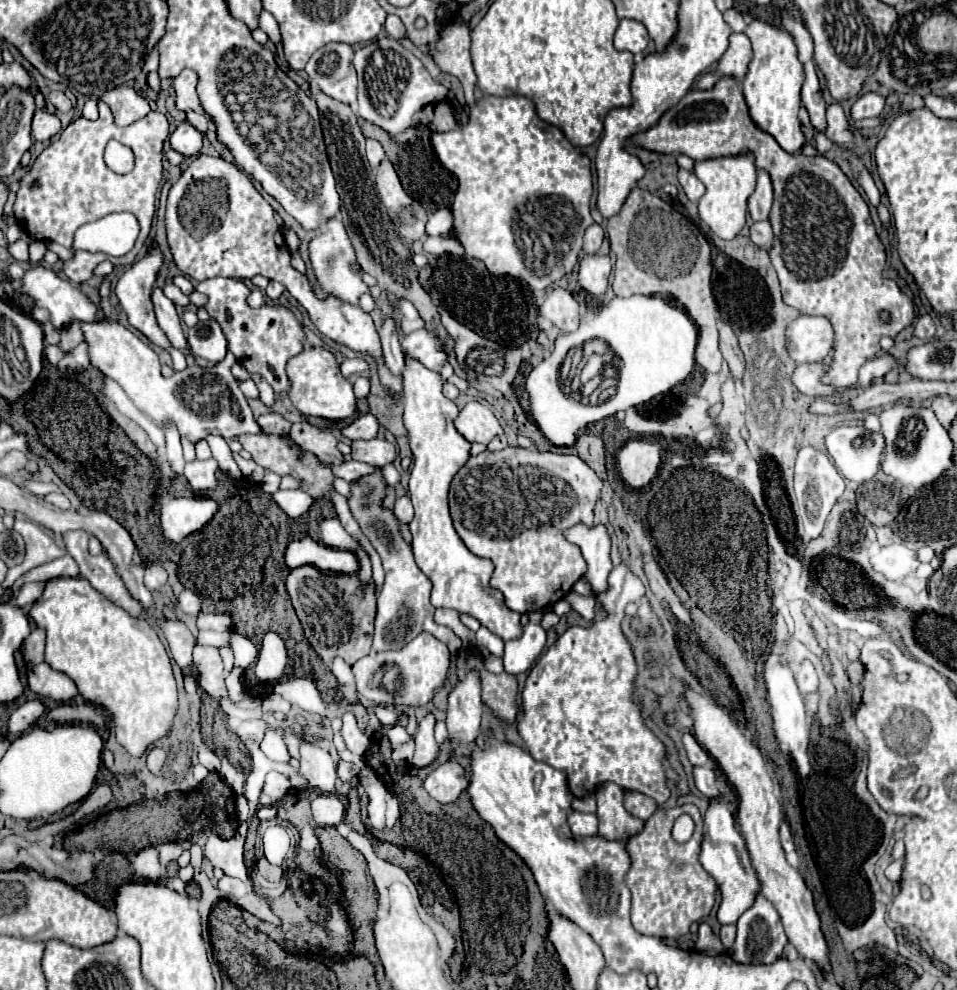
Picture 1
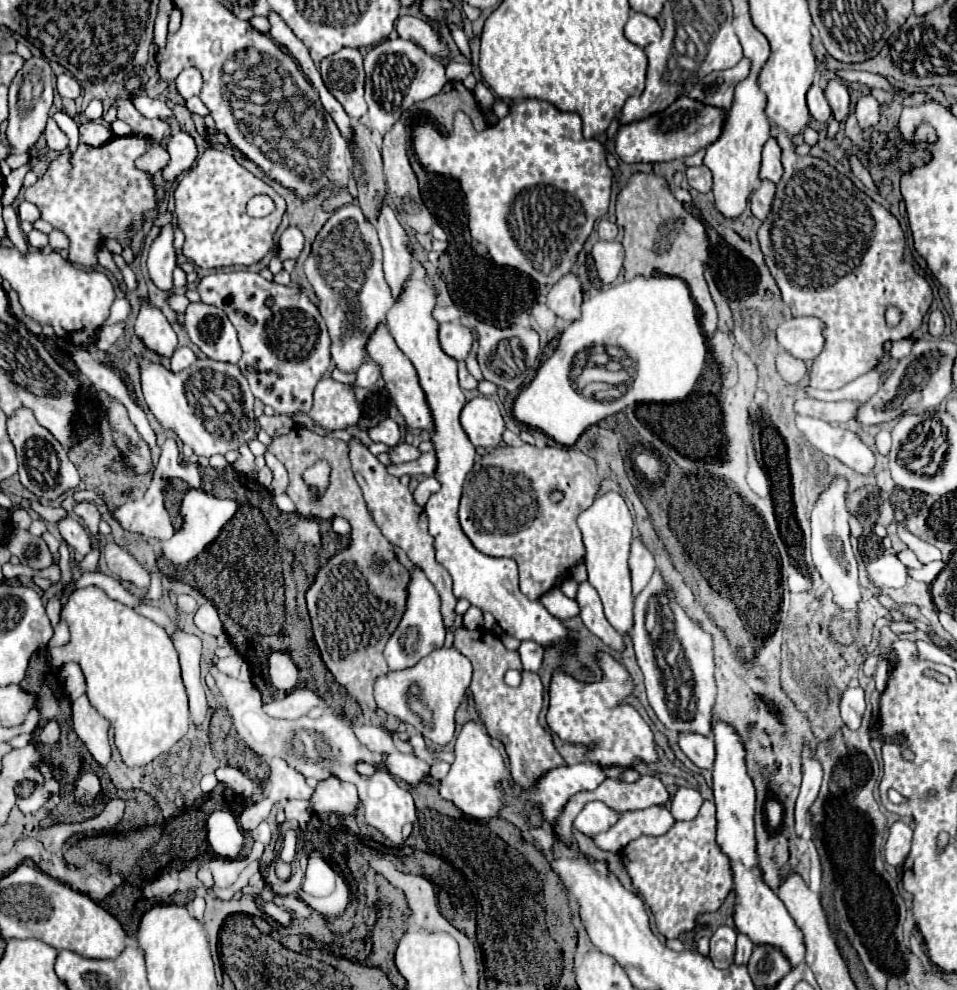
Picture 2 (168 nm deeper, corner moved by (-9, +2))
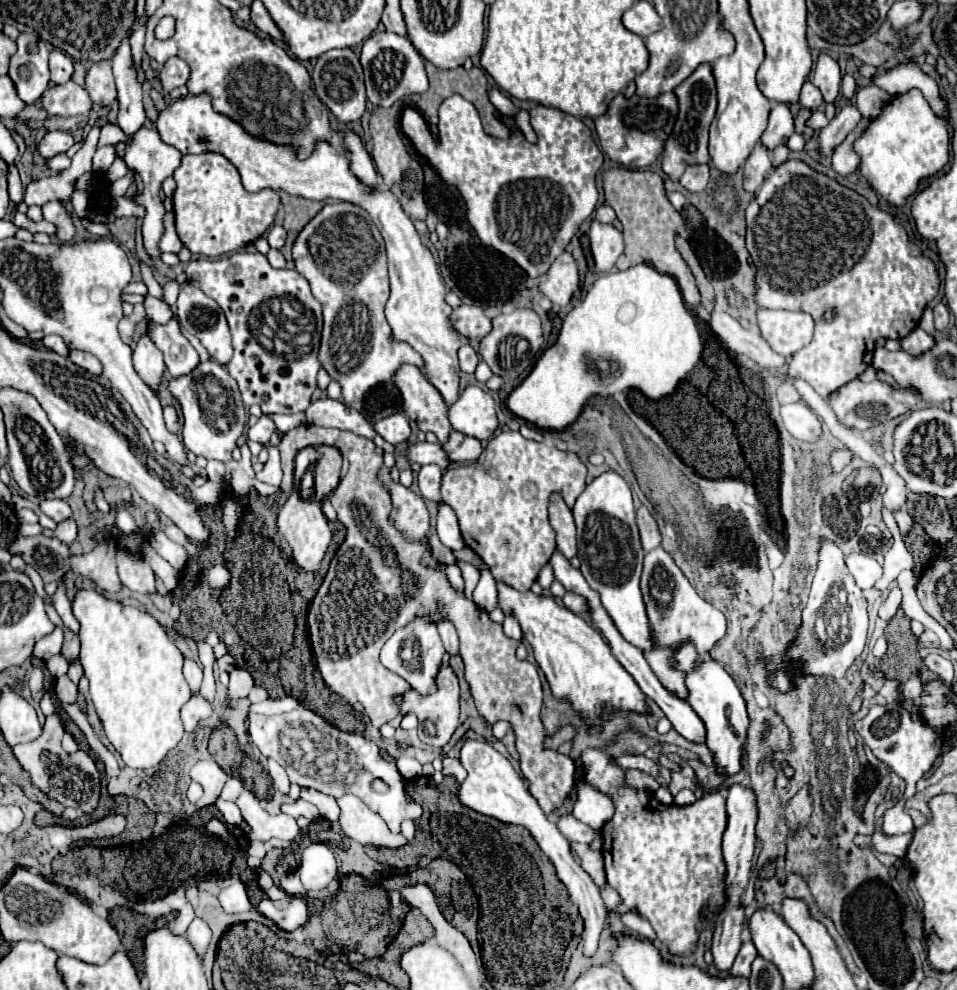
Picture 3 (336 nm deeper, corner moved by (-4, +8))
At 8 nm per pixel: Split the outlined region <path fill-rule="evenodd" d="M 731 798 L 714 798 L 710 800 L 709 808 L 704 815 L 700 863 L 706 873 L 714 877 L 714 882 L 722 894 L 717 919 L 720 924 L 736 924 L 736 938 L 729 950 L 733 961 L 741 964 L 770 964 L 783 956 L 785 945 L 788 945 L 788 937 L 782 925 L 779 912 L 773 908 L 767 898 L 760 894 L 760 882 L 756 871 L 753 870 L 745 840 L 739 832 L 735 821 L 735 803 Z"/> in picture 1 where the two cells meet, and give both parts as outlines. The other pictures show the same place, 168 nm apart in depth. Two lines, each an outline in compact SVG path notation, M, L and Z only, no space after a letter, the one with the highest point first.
M714 798L704 815L700 863L706 873L714 877L714 882L722 894L717 919L720 924L737 924L737 919L751 907L760 894L760 882L753 870L745 840L735 821L735 803L731 798Z
M763 894L756 896L751 907L737 919L736 938L729 950L733 961L741 964L770 964L783 956L788 937L779 912Z

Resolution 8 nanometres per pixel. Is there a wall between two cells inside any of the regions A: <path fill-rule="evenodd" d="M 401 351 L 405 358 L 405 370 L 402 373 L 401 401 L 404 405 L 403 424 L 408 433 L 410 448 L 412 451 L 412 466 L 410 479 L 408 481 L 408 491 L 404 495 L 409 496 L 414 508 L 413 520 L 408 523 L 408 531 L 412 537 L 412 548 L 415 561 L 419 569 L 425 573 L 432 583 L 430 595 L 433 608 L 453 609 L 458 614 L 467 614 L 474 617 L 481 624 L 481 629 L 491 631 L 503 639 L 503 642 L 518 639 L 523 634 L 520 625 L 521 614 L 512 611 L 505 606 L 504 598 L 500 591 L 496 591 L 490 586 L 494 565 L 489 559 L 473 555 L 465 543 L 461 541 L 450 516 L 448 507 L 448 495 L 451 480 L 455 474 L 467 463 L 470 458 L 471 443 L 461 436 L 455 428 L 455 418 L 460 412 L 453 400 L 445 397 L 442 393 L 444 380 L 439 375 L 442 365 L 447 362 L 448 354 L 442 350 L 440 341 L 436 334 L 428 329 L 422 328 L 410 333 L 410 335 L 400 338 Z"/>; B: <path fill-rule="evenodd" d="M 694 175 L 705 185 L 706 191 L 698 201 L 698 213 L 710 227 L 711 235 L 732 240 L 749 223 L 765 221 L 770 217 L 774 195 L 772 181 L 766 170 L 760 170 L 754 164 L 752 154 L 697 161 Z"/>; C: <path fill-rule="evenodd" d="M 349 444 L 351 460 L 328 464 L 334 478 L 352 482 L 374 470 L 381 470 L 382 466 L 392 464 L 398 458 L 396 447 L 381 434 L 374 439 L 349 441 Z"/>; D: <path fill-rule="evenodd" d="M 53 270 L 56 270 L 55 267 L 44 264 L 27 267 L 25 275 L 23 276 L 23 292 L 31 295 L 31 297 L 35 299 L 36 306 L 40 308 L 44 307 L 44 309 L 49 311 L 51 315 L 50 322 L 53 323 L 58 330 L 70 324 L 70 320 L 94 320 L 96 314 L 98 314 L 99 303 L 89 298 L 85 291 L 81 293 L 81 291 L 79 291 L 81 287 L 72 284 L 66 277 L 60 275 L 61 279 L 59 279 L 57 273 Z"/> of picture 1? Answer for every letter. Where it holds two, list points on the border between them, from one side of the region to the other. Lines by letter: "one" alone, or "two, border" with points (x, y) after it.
A: two, border (405, 357), (415, 358), (427, 368), (437, 372)
B: two, border (759, 169), (756, 172), (753, 191), (747, 200), (749, 222)
C: two, border (351, 460), (367, 462), (380, 469)
D: one

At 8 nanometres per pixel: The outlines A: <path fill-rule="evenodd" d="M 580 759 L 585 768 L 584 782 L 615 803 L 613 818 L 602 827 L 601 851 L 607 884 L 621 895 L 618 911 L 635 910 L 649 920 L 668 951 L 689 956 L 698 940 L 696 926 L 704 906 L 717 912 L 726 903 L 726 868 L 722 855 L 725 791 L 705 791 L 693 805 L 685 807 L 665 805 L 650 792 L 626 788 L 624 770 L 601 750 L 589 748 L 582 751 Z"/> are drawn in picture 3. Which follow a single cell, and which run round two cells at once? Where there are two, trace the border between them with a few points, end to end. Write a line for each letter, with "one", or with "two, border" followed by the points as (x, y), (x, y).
A: one

